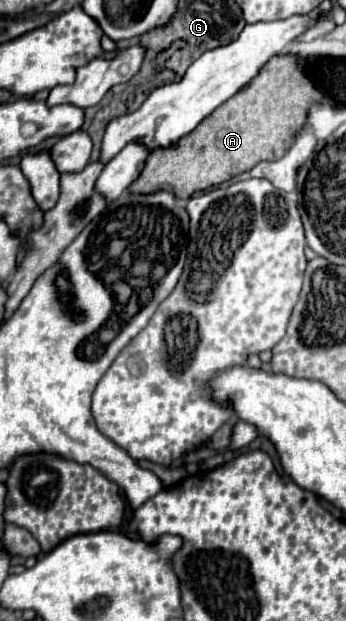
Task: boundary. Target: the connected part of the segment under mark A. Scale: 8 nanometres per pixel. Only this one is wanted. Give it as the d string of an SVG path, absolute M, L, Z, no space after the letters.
M278 54L262 66L246 88L240 88L230 100L206 116L194 132L182 136L170 148L156 148L130 190L148 194L164 184L178 198L188 200L194 192L218 186L262 160L278 160L290 150L298 132L304 128L310 106L318 102L322 102L322 92L314 86L306 70L300 68L298 58L294 54Z

